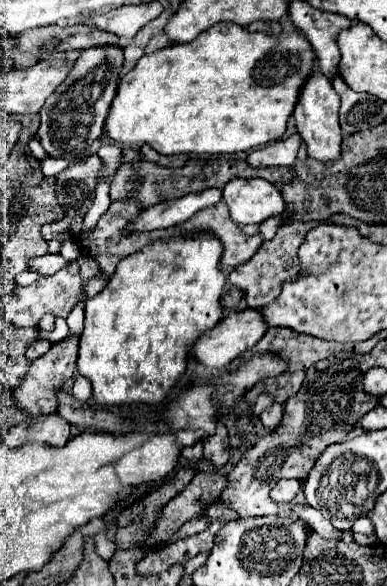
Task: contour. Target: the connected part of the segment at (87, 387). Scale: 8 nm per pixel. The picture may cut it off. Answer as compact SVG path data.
M81 375L75 379L75 385L73 385L73 395L79 399L79 401L89 401L91 399L91 381L89 379L83 379Z

